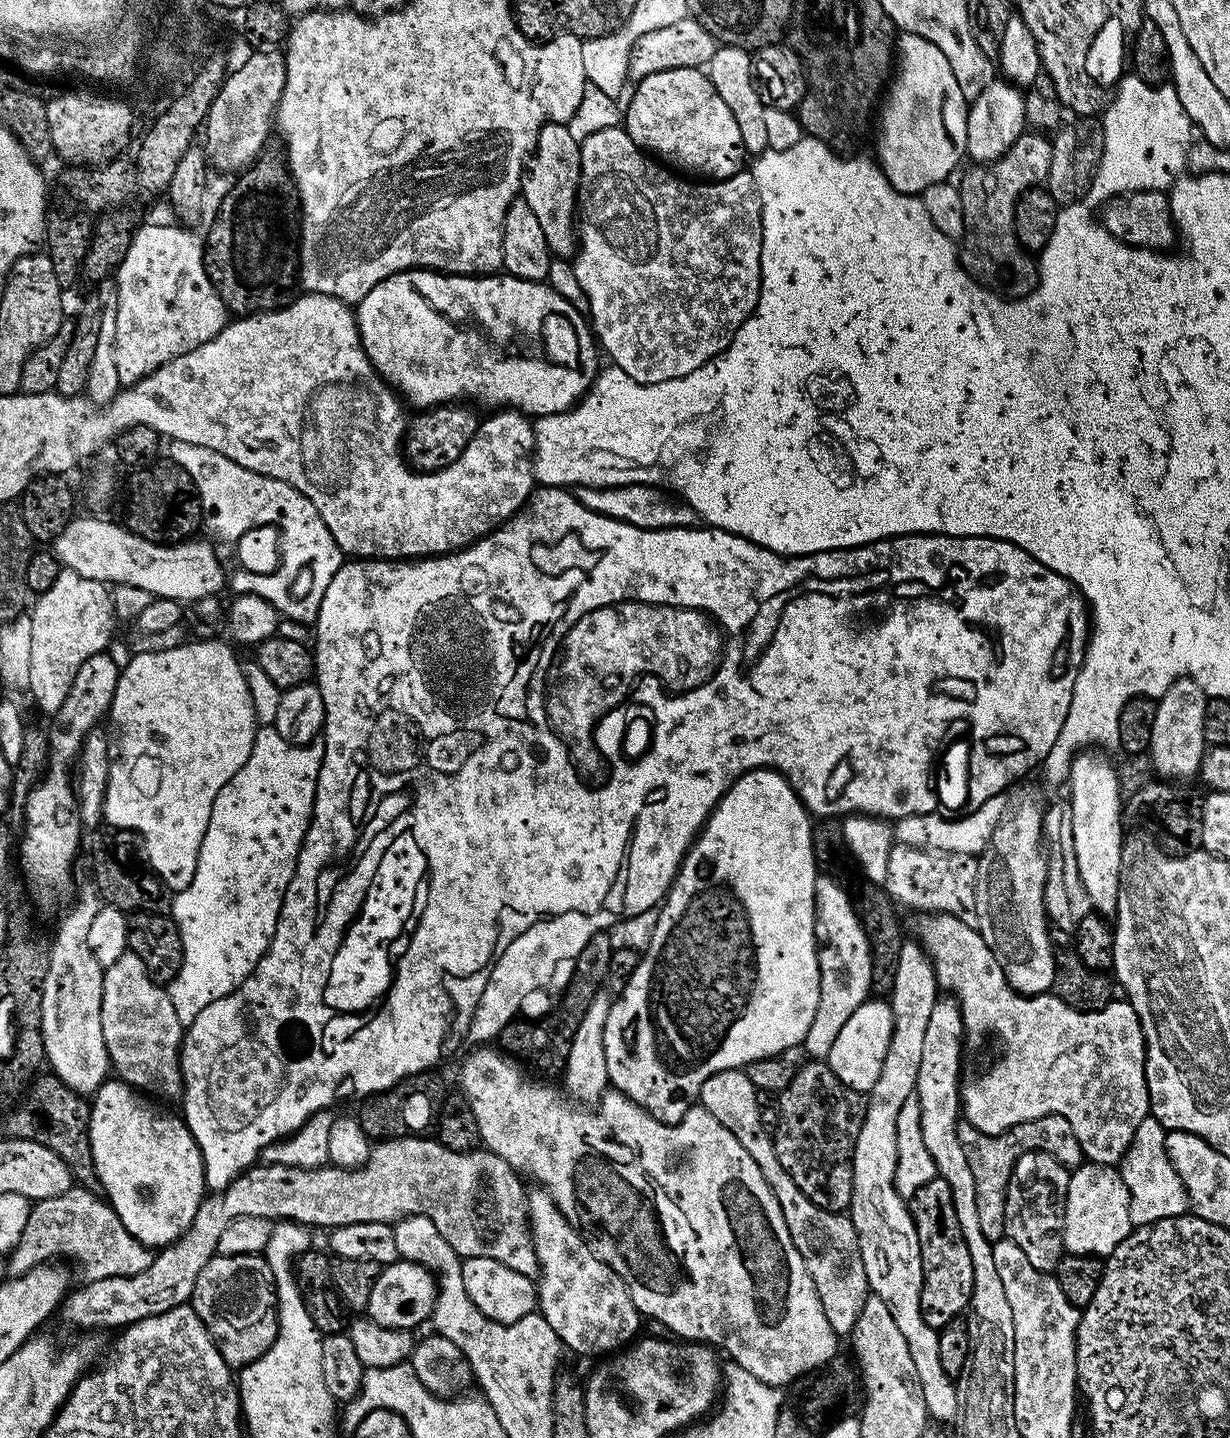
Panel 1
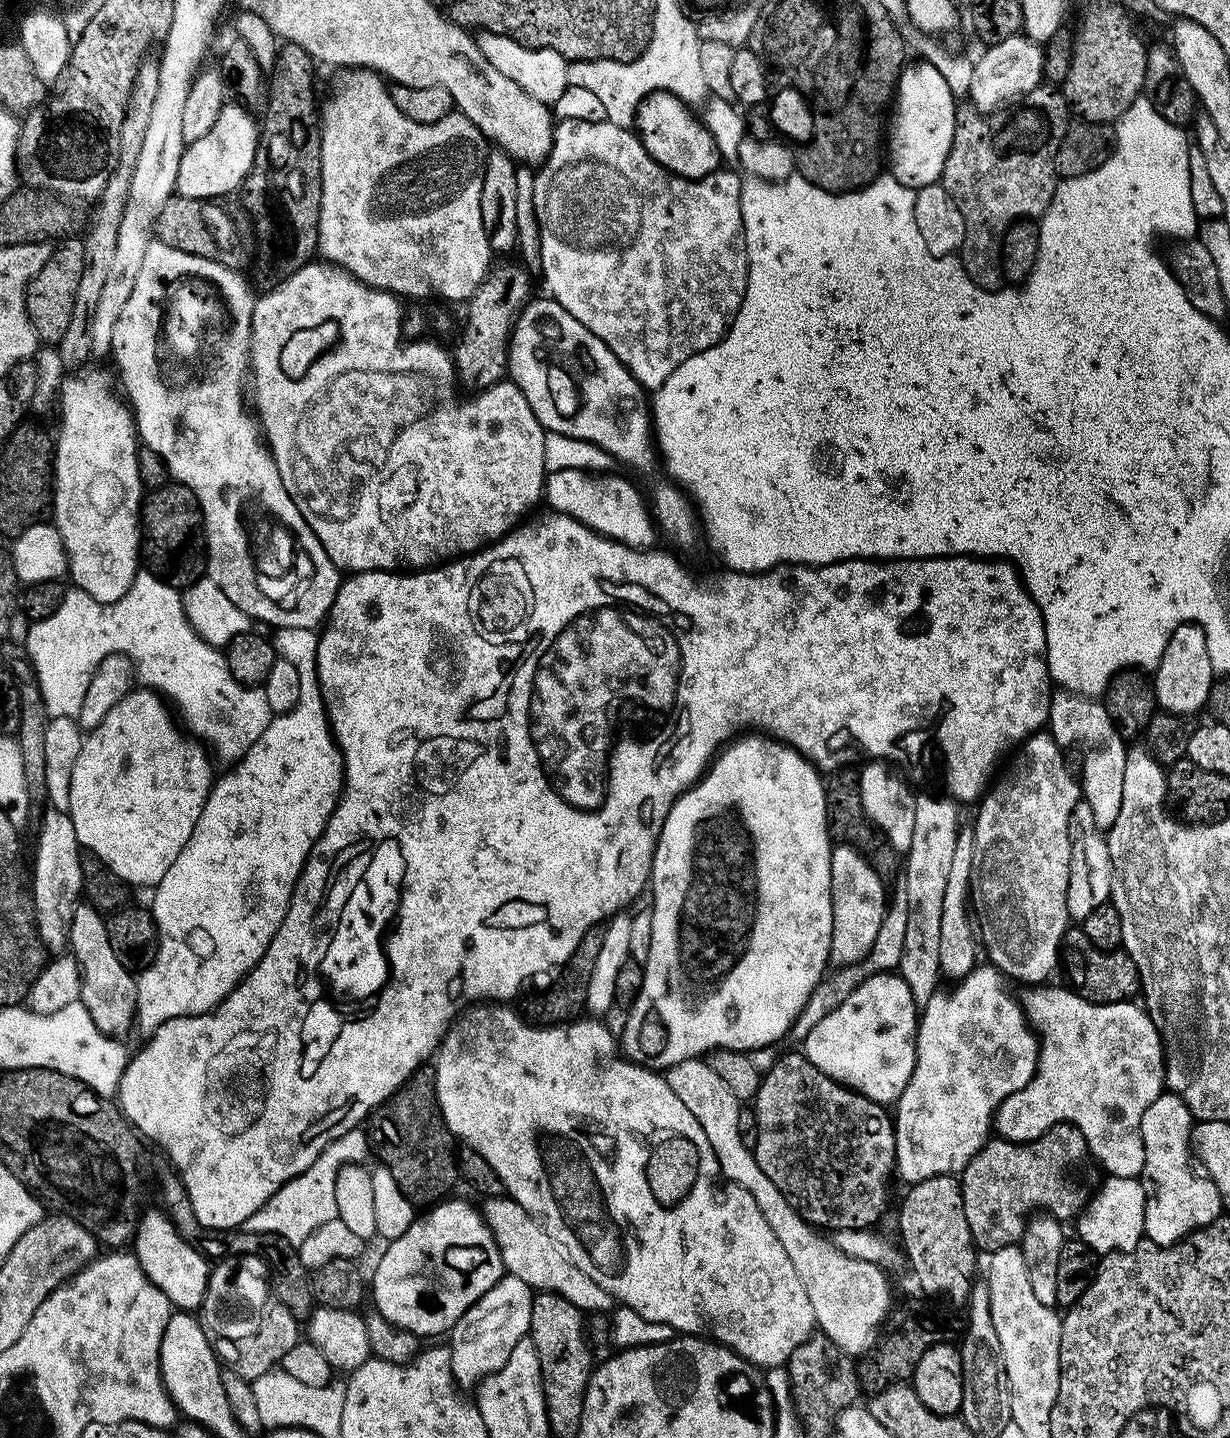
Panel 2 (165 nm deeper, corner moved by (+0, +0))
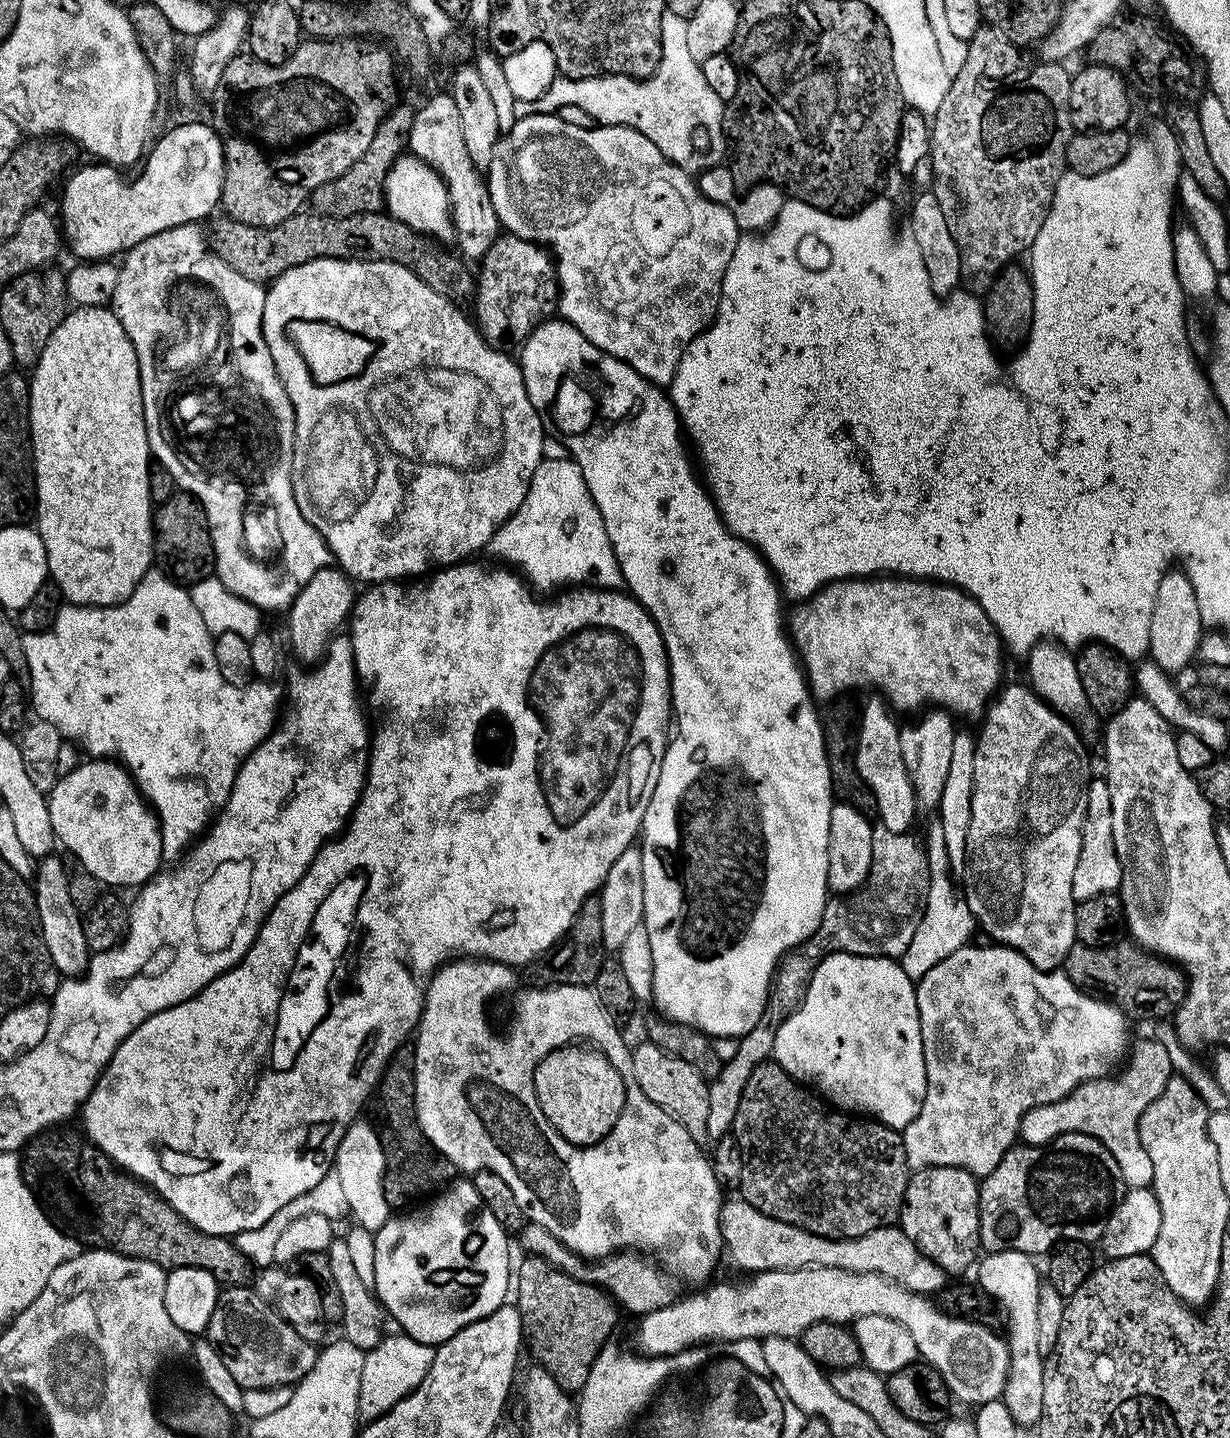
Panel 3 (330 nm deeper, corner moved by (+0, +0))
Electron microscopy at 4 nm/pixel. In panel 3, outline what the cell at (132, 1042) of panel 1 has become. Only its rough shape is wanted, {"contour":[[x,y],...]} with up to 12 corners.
{"contour":[[56,854],[34,868],[46,950],[61,977],[87,969],[81,909]]}

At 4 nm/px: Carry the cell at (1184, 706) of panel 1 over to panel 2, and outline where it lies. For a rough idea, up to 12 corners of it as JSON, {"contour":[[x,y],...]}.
{"contour":[[1179,624],[1154,669],[1157,705],[1191,717],[1214,673],[1204,629]]}

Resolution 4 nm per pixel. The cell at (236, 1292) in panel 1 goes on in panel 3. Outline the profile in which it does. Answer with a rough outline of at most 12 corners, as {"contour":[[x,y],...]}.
{"contour":[[248,1286],[206,1338],[240,1388],[295,1386],[317,1345]]}

